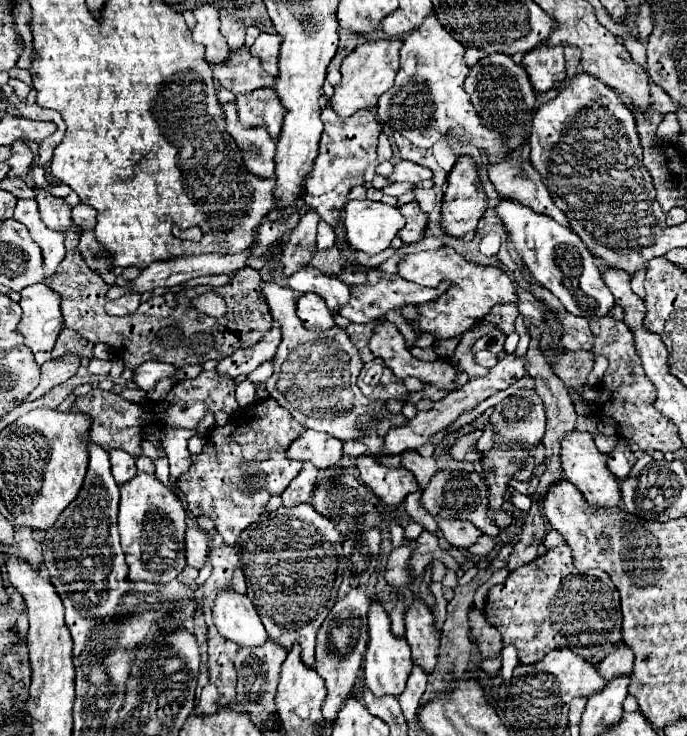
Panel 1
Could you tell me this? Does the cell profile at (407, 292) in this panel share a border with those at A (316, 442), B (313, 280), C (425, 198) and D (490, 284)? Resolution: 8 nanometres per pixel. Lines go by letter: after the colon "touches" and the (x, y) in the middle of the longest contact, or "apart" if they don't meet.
A: apart
B: touches (348, 300)
C: apart
D: touches (424, 285)

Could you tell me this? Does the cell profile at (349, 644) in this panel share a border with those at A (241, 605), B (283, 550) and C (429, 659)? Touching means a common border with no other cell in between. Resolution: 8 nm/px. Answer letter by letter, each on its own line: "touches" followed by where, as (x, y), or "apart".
A: apart
B: touches (317, 633)
C: apart

